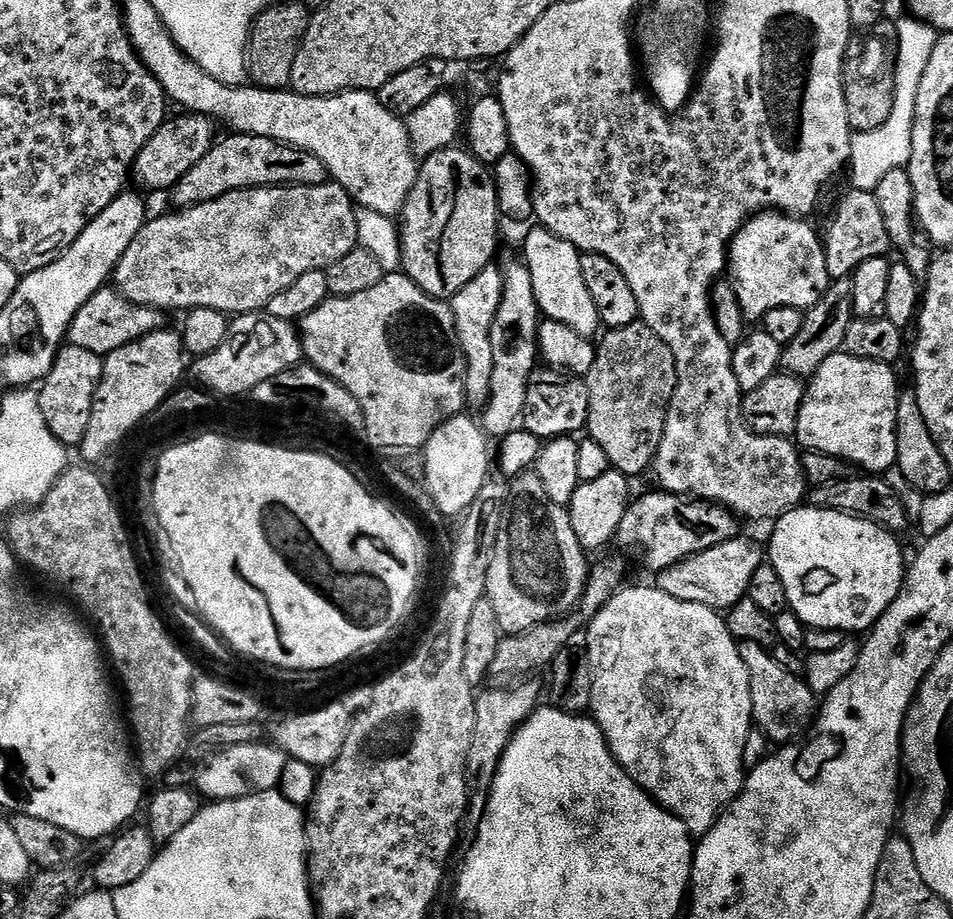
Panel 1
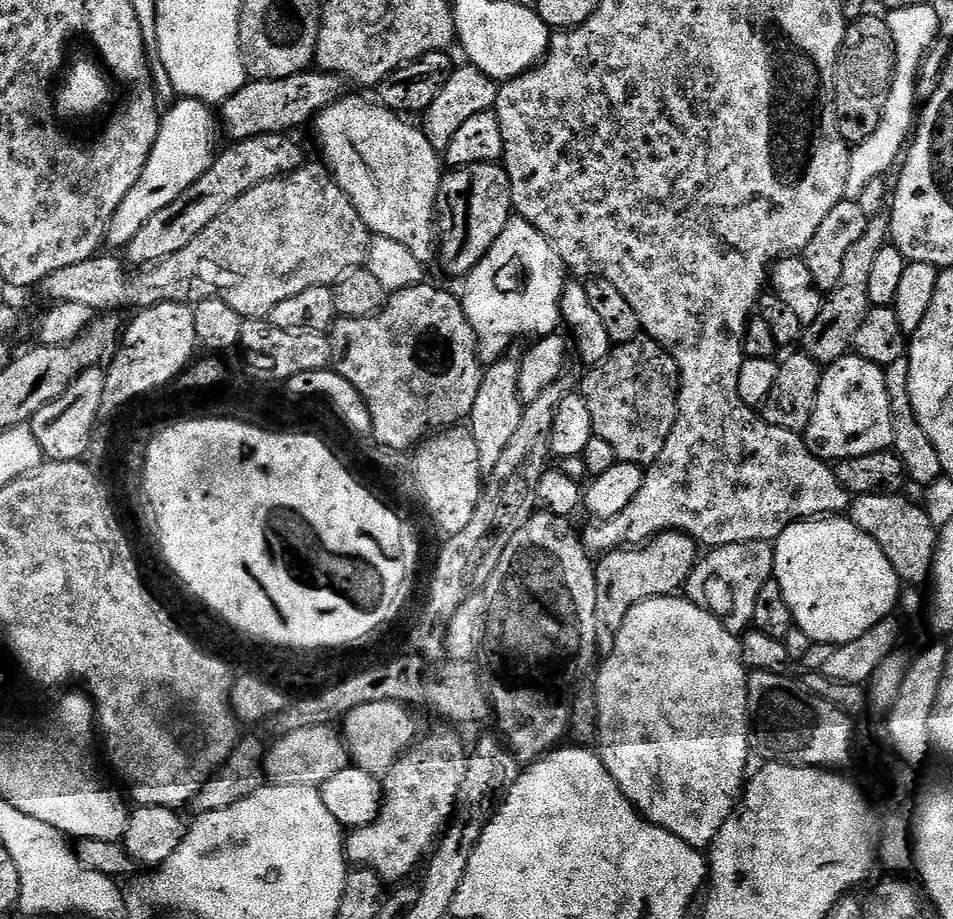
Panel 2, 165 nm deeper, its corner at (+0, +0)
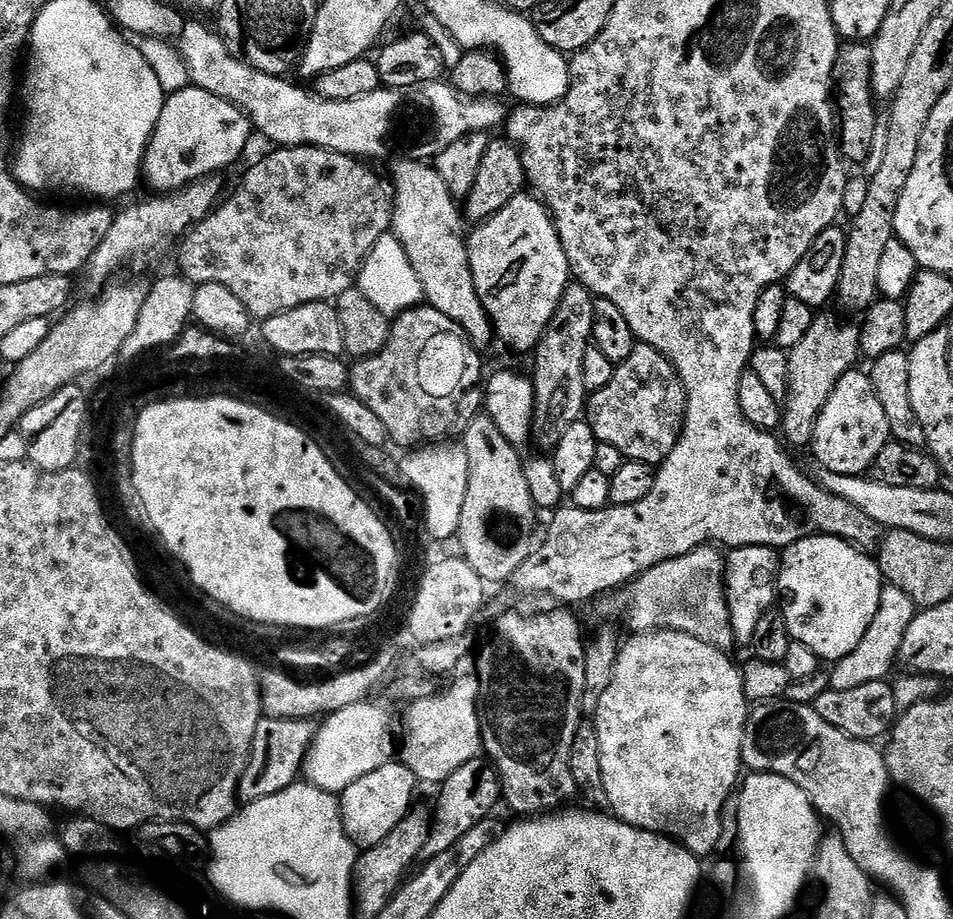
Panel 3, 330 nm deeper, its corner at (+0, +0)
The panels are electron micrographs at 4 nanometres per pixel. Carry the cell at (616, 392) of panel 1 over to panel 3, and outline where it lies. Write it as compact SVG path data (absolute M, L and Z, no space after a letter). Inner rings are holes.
M637 343L602 390L586 401L586 419L601 444L618 446L625 460L658 466L674 450L684 429L688 395L676 367L654 346Z

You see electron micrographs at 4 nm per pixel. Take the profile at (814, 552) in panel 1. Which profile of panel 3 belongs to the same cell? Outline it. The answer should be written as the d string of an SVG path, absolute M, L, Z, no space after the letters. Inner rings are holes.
M808 536L804 540L794 542L789 548L783 549L780 557L780 579L778 581L778 600L782 605L782 611L786 618L786 626L790 630L793 640L802 642L802 646L810 646L810 650L814 650L814 654L818 654L821 661L835 662L846 658L846 654L850 654L850 650L854 650L854 646L858 646L858 642L862 642L862 634L866 634L866 630L870 630L870 622L874 622L874 614L878 614L878 606L880 605L880 595L886 583L880 574L879 563L875 559L872 560L867 551L861 550L854 544L838 538L837 536Z

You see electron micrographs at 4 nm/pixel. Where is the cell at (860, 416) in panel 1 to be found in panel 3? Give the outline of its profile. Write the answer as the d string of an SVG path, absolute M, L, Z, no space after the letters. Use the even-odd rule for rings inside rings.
M853 370L838 378L834 394L830 394L822 414L818 414L818 426L814 426L814 438L810 452L816 455L821 469L836 474L851 476L865 475L871 469L874 458L882 454L882 446L892 440L890 418L886 418L886 409L878 400L878 394L872 385L872 377L867 371Z

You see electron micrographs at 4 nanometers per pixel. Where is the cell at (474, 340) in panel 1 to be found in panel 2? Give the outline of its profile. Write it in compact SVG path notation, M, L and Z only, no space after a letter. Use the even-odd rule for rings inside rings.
M509 220L482 262L463 281L464 313L476 332L481 365L495 364L519 336L553 335L562 324L560 299L565 283L564 263L548 239L530 222Z

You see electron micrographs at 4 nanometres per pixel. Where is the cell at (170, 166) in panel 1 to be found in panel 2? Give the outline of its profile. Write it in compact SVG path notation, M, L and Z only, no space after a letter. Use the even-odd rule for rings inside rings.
M305 70L285 80L253 80L249 79L242 90L235 92L230 99L224 101L222 111L222 132L235 142L265 136L271 132L291 133L291 128L300 128L311 121L317 113L337 104L345 95L345 77L333 72Z

